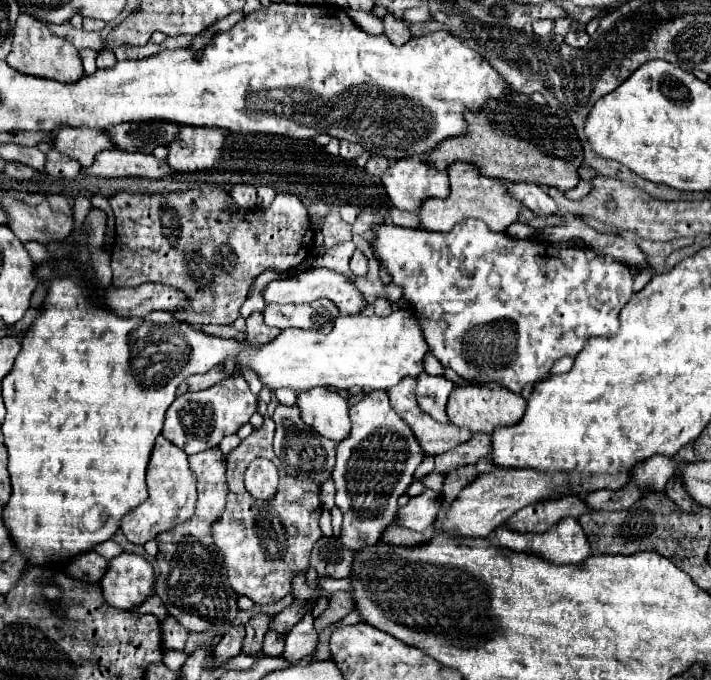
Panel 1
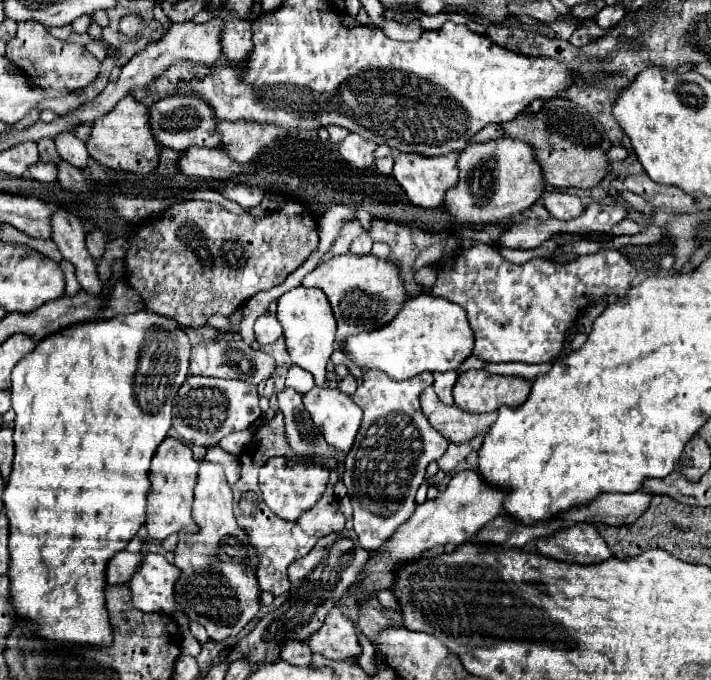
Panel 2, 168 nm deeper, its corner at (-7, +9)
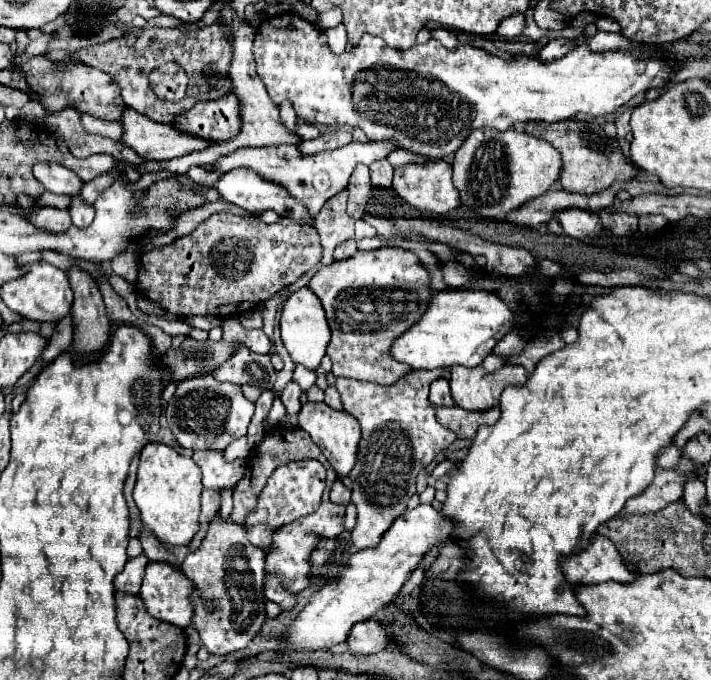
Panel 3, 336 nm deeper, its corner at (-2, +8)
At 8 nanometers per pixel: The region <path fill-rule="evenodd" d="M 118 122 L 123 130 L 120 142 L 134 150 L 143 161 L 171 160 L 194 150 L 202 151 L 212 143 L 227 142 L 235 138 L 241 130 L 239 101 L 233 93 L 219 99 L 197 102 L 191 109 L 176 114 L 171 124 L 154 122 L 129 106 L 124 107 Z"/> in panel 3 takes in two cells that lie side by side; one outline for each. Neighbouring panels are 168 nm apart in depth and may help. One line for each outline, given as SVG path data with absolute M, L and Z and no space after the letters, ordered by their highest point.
M228 93L226 96L222 96L222 98L219 99L197 102L191 109L176 114L171 125L179 132L206 139L206 141L211 143L227 142L235 138L241 130L238 98L235 94Z
M129 106L124 107L118 122L123 130L120 142L127 146L127 148L134 150L136 154L143 158L143 161L171 160L172 158L179 158L186 154L190 154L194 150L202 151L212 144L211 142L206 141L206 139L197 138L194 135L177 131L170 123L154 122Z

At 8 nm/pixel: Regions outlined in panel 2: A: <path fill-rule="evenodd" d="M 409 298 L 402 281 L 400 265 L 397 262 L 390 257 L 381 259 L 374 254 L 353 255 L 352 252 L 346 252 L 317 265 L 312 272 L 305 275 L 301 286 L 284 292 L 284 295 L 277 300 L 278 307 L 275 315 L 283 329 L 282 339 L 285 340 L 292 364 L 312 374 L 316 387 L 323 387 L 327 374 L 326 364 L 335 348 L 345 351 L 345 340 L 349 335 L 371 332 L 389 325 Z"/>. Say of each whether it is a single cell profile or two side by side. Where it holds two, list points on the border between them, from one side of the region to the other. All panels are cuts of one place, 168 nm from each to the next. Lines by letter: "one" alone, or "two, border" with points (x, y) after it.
A: two, border (301, 286), (317, 287), (329, 302), (336, 324), (334, 335), (334, 345), (336, 347)

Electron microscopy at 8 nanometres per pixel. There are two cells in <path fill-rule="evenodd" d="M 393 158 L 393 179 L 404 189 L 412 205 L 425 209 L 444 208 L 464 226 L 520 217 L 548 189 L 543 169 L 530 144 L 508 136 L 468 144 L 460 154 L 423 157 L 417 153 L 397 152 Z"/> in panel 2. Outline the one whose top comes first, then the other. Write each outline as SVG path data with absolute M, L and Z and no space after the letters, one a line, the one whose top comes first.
M508 136L485 143L468 144L467 149L460 152L457 165L458 184L446 192L444 209L464 226L481 226L501 222L513 216L520 217L548 189L543 169L530 144Z
M397 152L393 158L393 179L404 189L412 205L425 209L444 208L446 192L458 184L459 154L453 152L438 157L423 157L417 153Z

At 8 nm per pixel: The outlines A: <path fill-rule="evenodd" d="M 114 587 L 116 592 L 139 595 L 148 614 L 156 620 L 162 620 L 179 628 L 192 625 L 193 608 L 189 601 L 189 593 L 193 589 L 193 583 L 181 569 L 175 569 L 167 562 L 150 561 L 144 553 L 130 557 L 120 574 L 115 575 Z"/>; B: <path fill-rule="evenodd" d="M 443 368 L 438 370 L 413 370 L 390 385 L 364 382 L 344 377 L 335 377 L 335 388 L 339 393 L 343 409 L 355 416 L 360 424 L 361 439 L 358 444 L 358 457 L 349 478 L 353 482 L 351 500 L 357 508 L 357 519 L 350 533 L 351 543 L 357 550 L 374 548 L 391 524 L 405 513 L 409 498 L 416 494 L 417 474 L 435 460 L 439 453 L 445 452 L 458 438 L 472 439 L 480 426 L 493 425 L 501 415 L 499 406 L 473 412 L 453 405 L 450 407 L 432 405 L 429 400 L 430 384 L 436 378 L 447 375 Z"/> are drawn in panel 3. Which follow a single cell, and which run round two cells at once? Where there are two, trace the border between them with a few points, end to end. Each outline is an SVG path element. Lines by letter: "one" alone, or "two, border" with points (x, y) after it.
A: two, border (149, 560), (145, 566), (139, 594)
B: two, border (432, 405), (434, 417), (458, 437)

